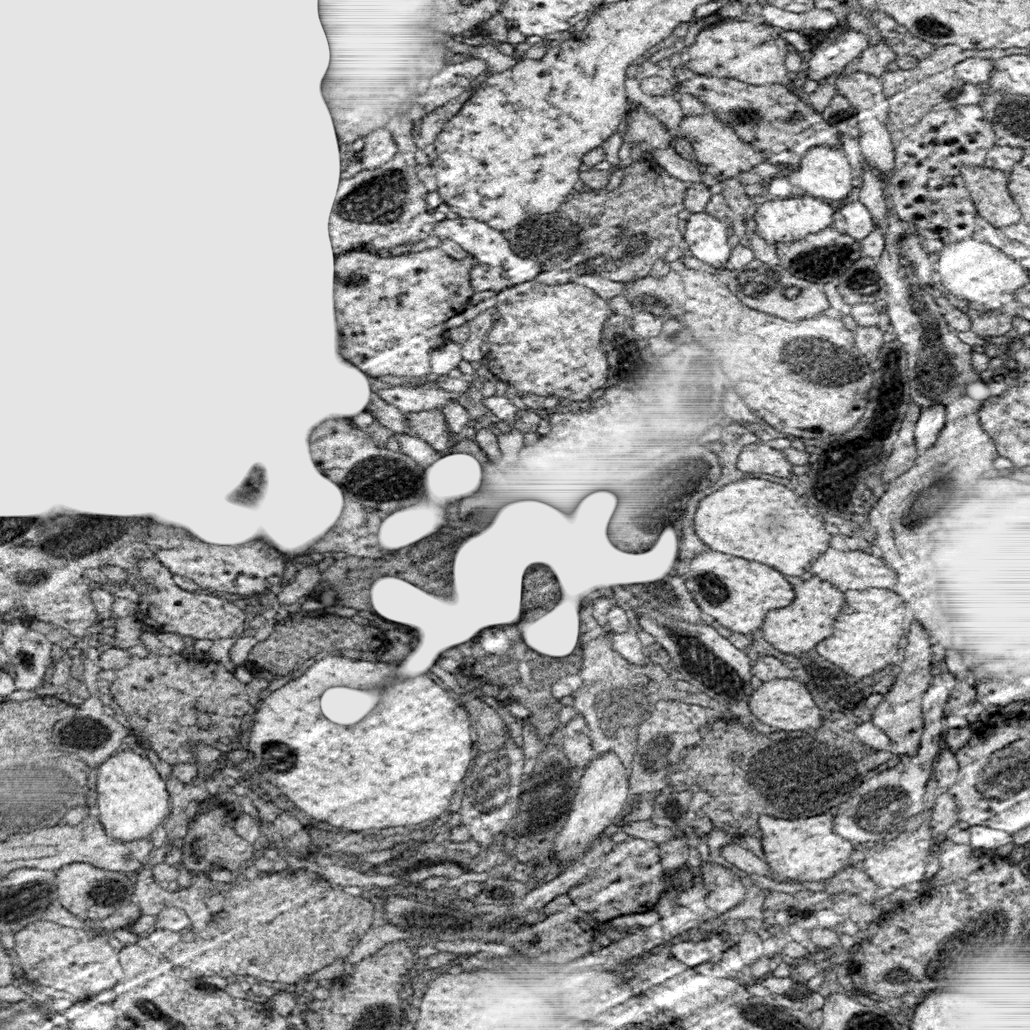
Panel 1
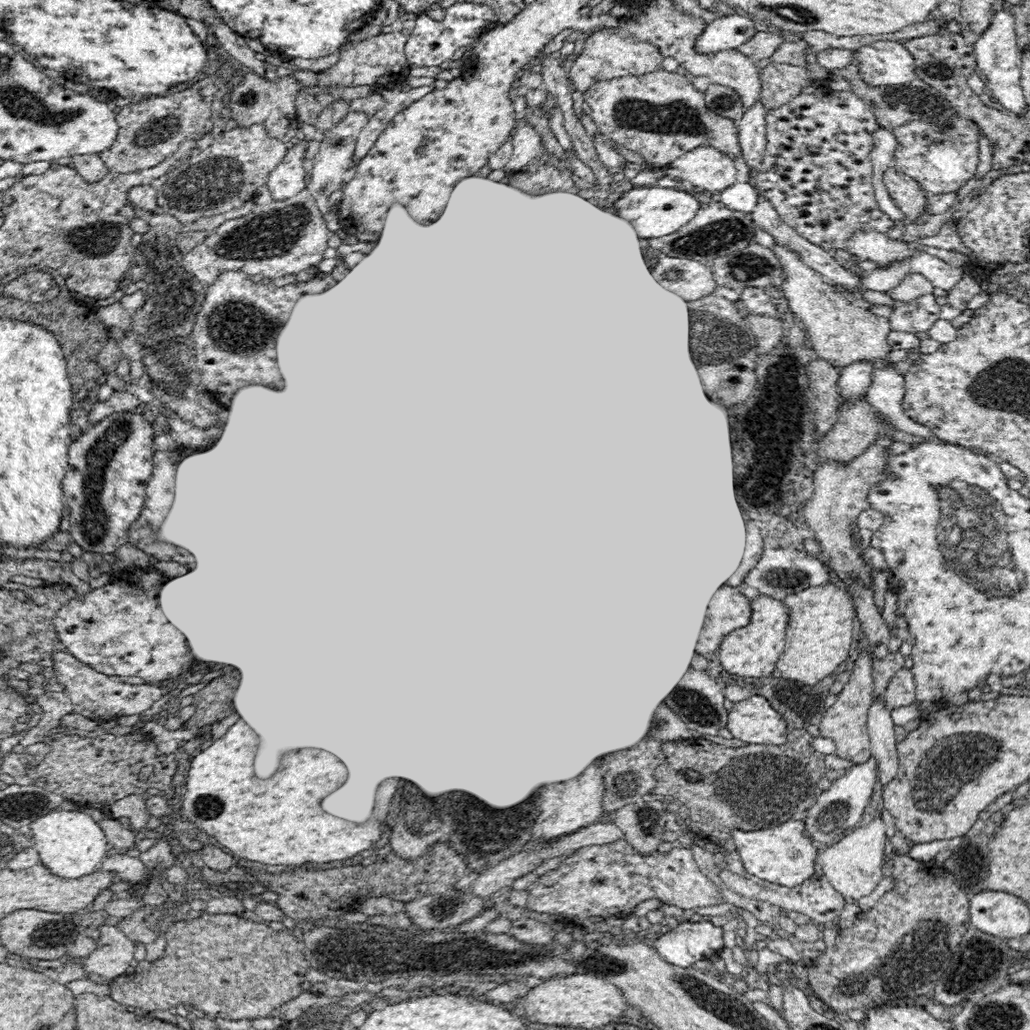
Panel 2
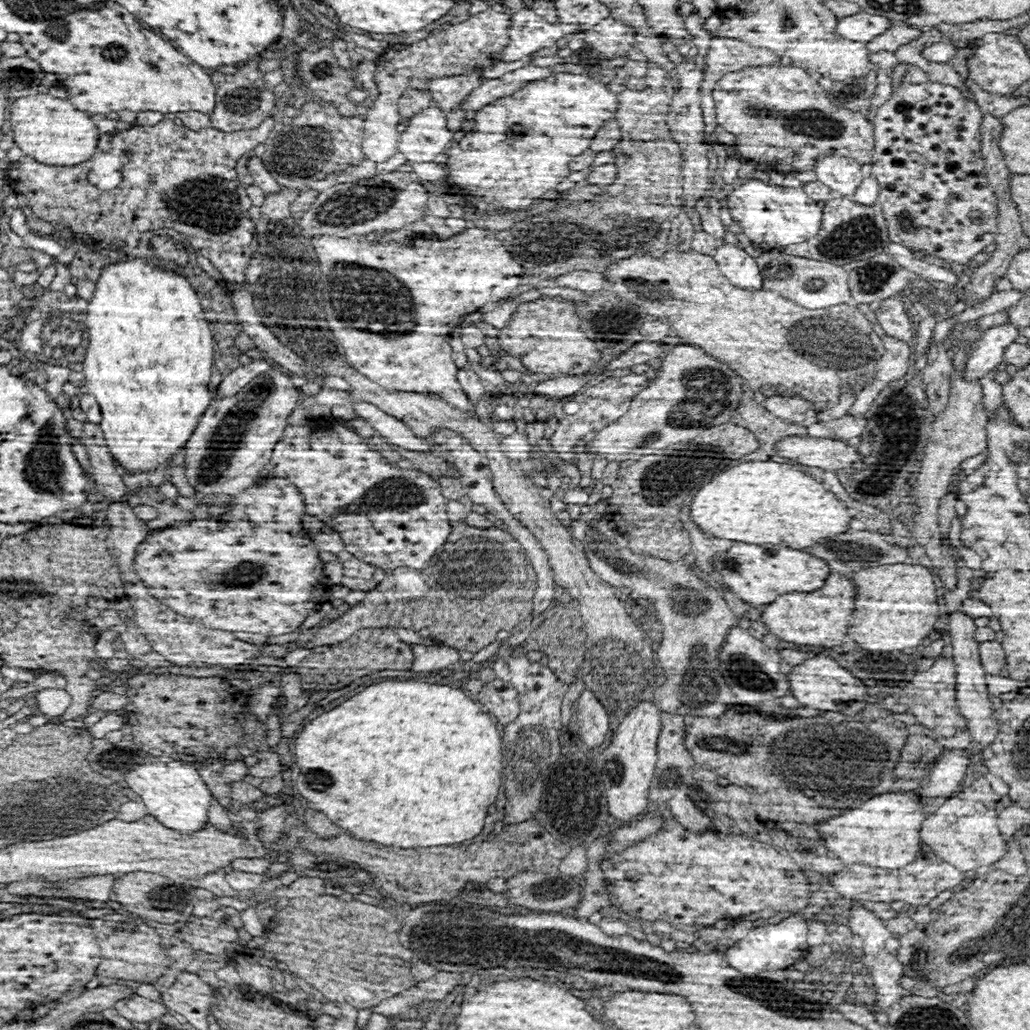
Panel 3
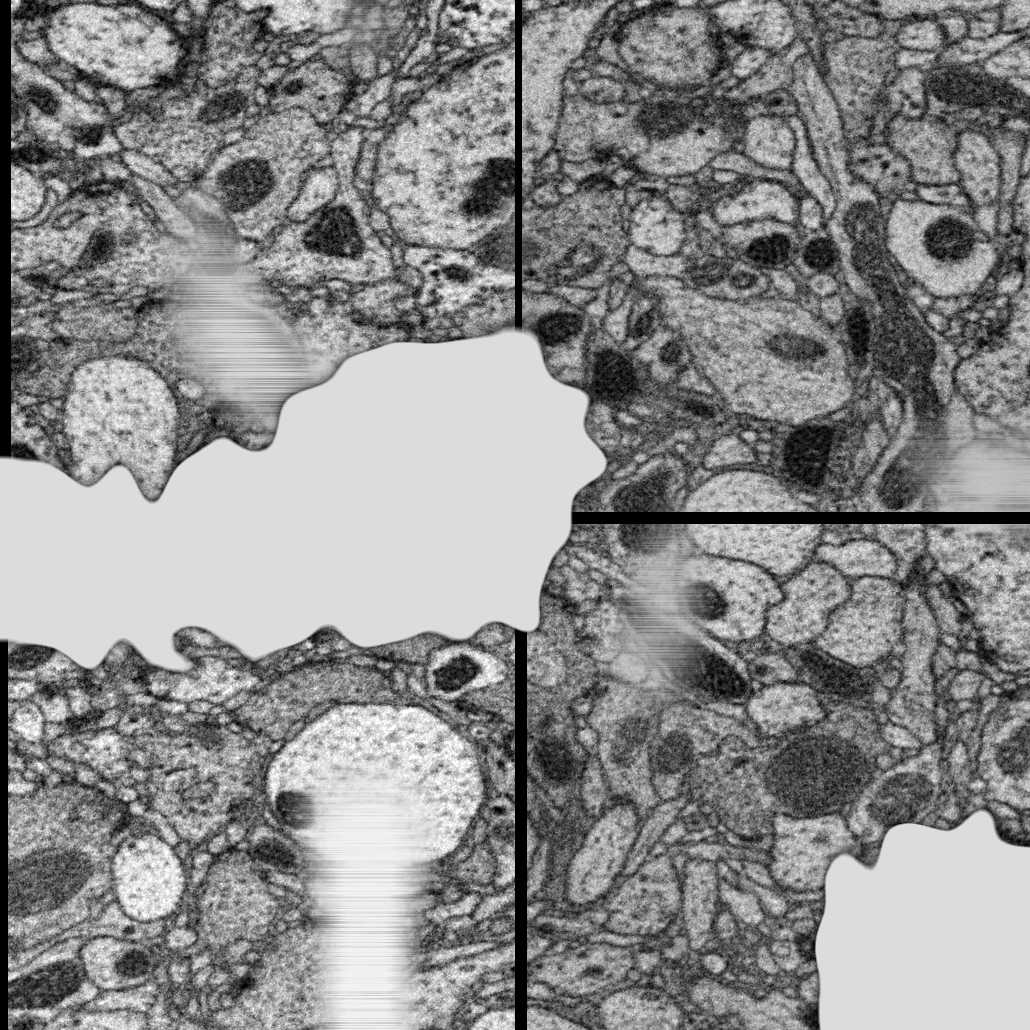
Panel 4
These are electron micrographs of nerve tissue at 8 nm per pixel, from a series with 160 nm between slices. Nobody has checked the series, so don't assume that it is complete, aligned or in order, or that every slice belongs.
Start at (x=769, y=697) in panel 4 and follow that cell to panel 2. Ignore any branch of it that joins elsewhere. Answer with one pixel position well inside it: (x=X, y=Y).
(x=753, y=720)

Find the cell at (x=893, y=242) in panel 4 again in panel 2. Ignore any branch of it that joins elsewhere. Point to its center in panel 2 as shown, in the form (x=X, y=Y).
(x=868, y=245)

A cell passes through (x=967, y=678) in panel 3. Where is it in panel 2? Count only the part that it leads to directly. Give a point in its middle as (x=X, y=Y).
(x=883, y=743)

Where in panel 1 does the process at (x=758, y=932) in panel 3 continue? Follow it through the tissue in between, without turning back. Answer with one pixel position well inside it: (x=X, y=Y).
(x=711, y=949)

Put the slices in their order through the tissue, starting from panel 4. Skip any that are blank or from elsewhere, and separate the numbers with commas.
4, 1, 2, 3

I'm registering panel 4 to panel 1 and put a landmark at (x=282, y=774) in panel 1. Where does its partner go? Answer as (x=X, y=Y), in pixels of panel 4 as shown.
(x=301, y=820)

